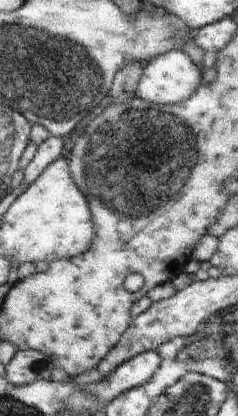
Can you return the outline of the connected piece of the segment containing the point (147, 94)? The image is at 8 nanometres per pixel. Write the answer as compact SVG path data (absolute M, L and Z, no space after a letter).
M181 50L168 51L162 56L154 57L142 67L142 76L138 81L136 94L142 100L158 105L177 105L193 95L194 91L202 84L202 69L194 64L186 52Z

